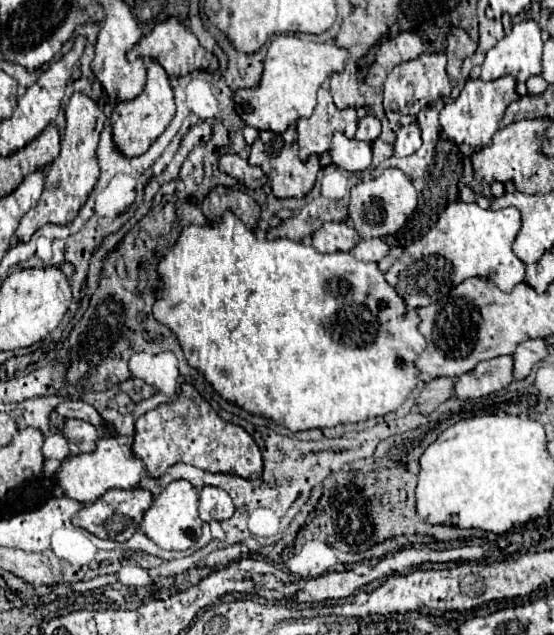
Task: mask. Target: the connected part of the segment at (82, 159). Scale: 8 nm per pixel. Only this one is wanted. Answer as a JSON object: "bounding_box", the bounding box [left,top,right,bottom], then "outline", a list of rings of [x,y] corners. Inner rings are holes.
{"bounding_box":[16,92,106,240],"outline":[[[74,92],[68,106],[66,106],[66,134],[62,138],[60,156],[52,162],[50,172],[46,176],[44,192],[38,200],[38,206],[28,210],[16,230],[16,236],[20,240],[30,240],[30,236],[44,224],[70,224],[74,216],[78,214],[80,206],[86,202],[90,192],[94,190],[98,178],[100,178],[100,166],[96,160],[96,148],[100,140],[100,132],[104,128],[106,116],[104,110],[84,92]]]}

